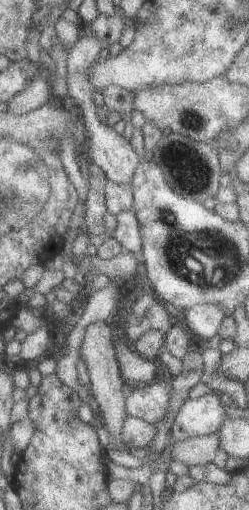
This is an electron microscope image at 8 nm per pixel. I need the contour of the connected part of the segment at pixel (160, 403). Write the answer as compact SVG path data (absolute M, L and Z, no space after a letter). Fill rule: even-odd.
M158 380L129 388L123 402L125 414L155 425L165 414L170 389L170 384Z

